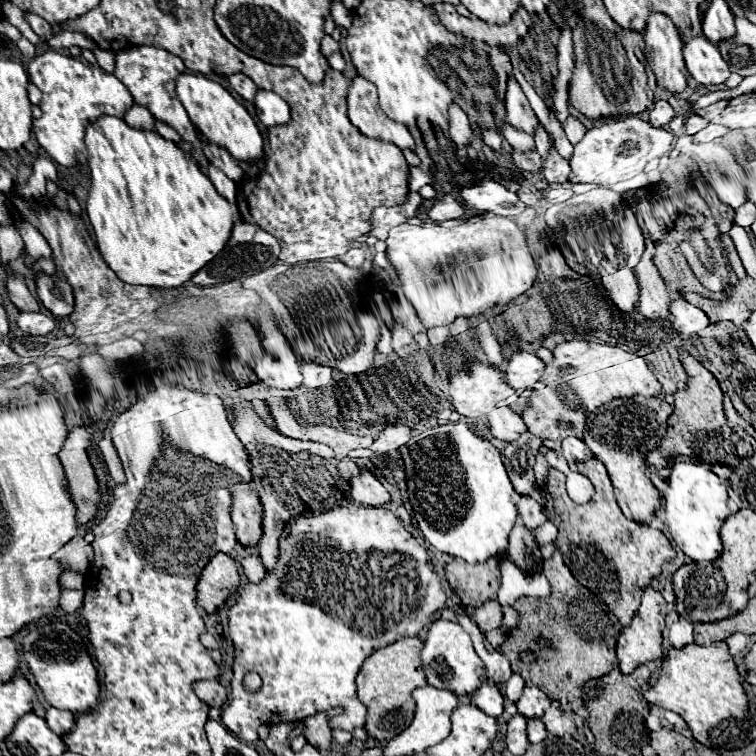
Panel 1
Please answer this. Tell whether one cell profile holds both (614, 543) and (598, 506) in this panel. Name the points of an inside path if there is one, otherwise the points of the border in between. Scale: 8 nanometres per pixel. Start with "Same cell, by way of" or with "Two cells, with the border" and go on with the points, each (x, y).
Same cell, by way of (610, 530)

